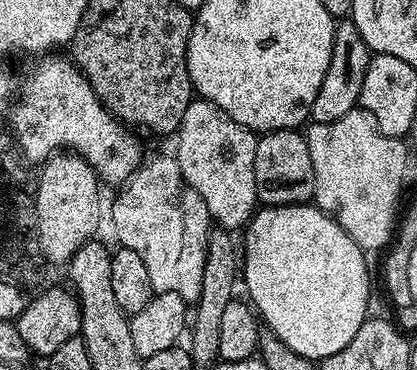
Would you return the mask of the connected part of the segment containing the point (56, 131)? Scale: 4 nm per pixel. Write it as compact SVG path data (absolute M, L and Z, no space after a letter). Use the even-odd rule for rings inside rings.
M48 54L37 59L40 61L37 62L36 69L29 74L28 81L22 84L24 103L20 104L16 111L16 129L20 132L21 143L28 149L28 159L43 162L49 156L67 150L82 157L105 185L123 185L135 174L146 156L139 138L135 136L137 133L109 112L107 106L96 97L88 79L80 73L79 68L67 55L56 55L60 54Z

